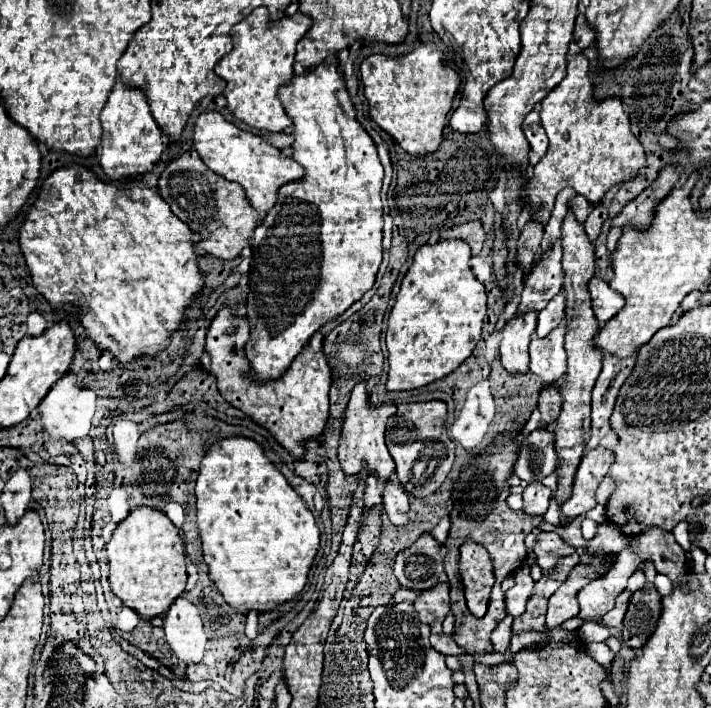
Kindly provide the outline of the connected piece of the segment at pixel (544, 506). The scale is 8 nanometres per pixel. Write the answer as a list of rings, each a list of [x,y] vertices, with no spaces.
[[[532,482],[524,490],[524,512],[532,516],[544,516],[548,510],[550,496],[552,496],[550,488],[546,488],[540,482]]]

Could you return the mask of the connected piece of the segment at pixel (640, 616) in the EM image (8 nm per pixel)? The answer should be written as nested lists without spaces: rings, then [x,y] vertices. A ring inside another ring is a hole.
[[[652,584],[632,594],[632,600],[624,618],[624,630],[622,630],[624,644],[640,650],[648,642],[662,614],[660,602],[662,602],[662,596]]]

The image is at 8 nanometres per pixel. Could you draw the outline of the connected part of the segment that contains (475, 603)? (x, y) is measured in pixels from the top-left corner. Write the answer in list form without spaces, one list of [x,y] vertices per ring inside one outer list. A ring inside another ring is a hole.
[[[464,542],[460,548],[460,574],[464,582],[466,602],[472,614],[486,614],[490,592],[494,586],[492,558],[482,544]],[[482,610],[484,612],[476,612]]]

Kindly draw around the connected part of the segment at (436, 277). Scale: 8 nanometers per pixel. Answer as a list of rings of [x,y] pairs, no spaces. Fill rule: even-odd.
[[[440,240],[434,246],[420,246],[414,262],[406,272],[394,308],[388,316],[386,344],[388,344],[388,382],[386,390],[414,390],[454,372],[474,350],[480,340],[482,324],[486,318],[486,292],[484,284],[476,280],[470,270],[470,246],[464,240]]]

